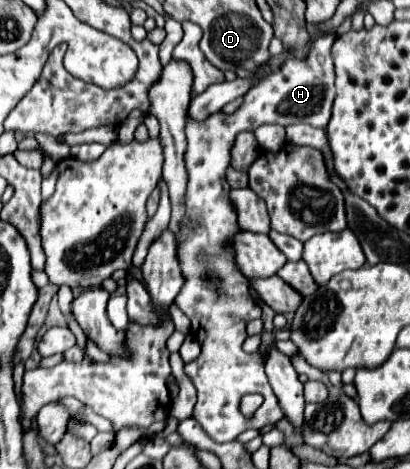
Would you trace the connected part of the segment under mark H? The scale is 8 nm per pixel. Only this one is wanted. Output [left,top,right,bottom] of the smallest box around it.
[175,35,335,443]

